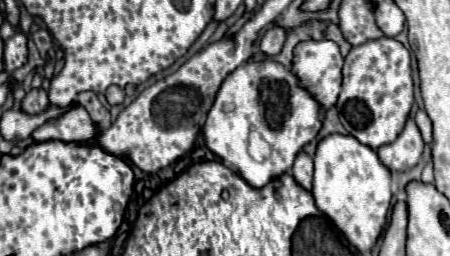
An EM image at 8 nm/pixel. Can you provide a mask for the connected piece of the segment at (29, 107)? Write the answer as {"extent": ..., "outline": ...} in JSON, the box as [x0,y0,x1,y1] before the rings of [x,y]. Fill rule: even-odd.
{"extent":[22,87,50,115],"outline":[[[40,87],[40,89],[32,89],[26,93],[26,97],[22,99],[22,111],[26,115],[38,115],[38,113],[44,113],[46,109],[50,107],[48,103],[48,95],[46,91]]]}

